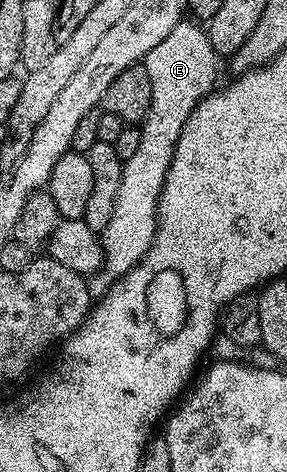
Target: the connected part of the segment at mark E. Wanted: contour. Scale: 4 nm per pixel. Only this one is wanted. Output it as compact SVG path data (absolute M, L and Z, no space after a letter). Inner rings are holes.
M182 19L163 42L159 42L151 54L143 61L147 70L147 78L151 78L151 106L144 120L140 121L139 146L135 155L123 162L123 178L119 178L119 194L115 197L115 210L111 213L111 222L100 232L101 248L105 251L105 261L101 269L88 277L89 290L93 298L100 298L121 276L127 275L147 254L157 233L157 207L161 201L161 191L167 178L167 170L171 166L171 158L175 154L175 146L179 142L179 134L183 134L183 126L187 126L187 118L195 110L195 106L210 92L214 91L217 80L217 60L219 54L211 46L208 31L200 23L192 19Z

